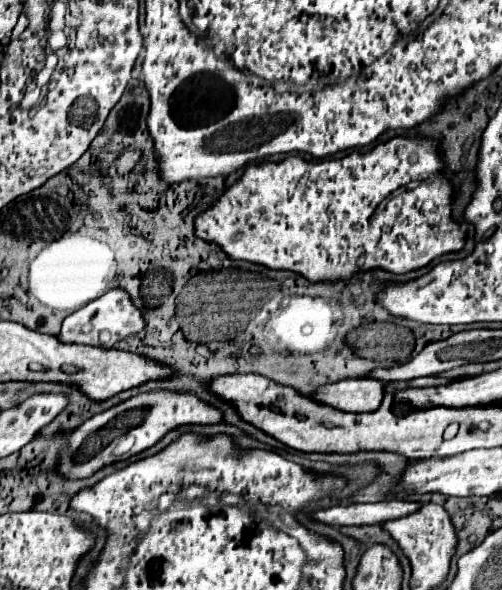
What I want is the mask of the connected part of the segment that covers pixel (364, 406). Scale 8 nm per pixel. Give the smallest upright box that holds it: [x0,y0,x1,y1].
[319,378,383,412]

